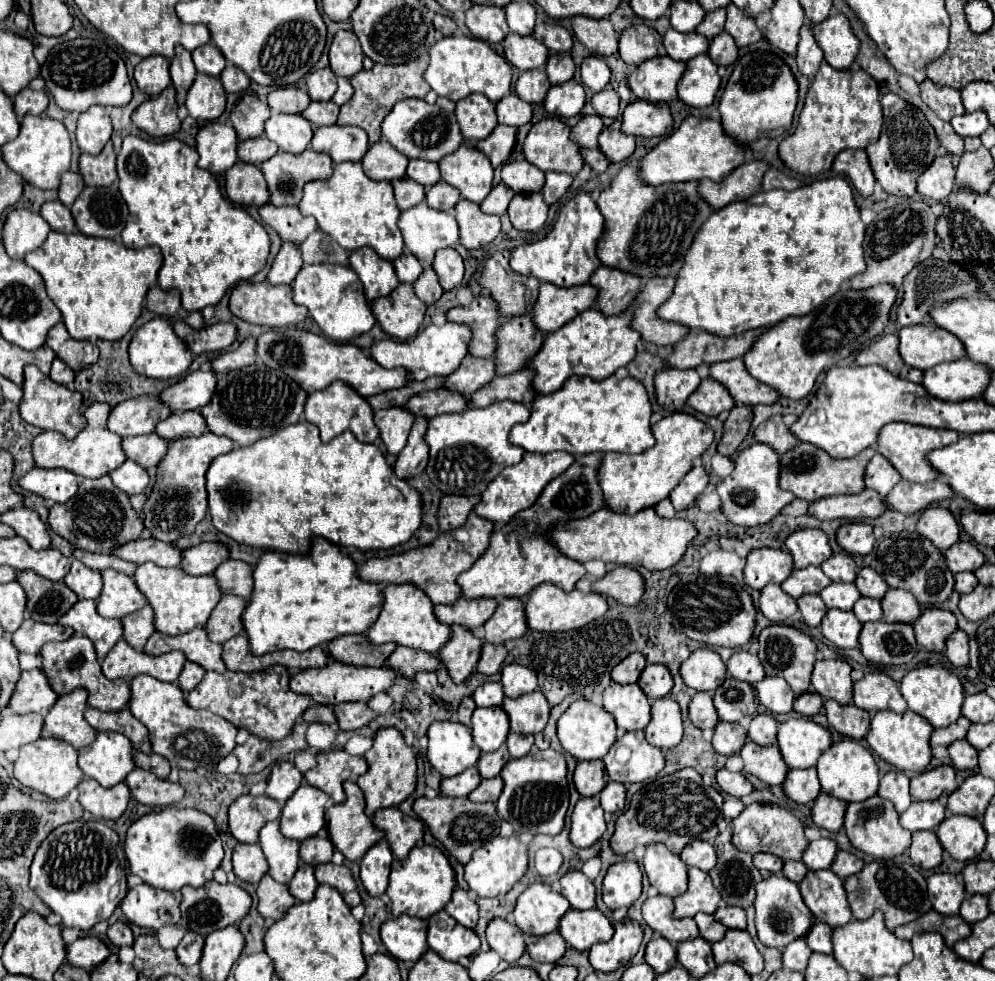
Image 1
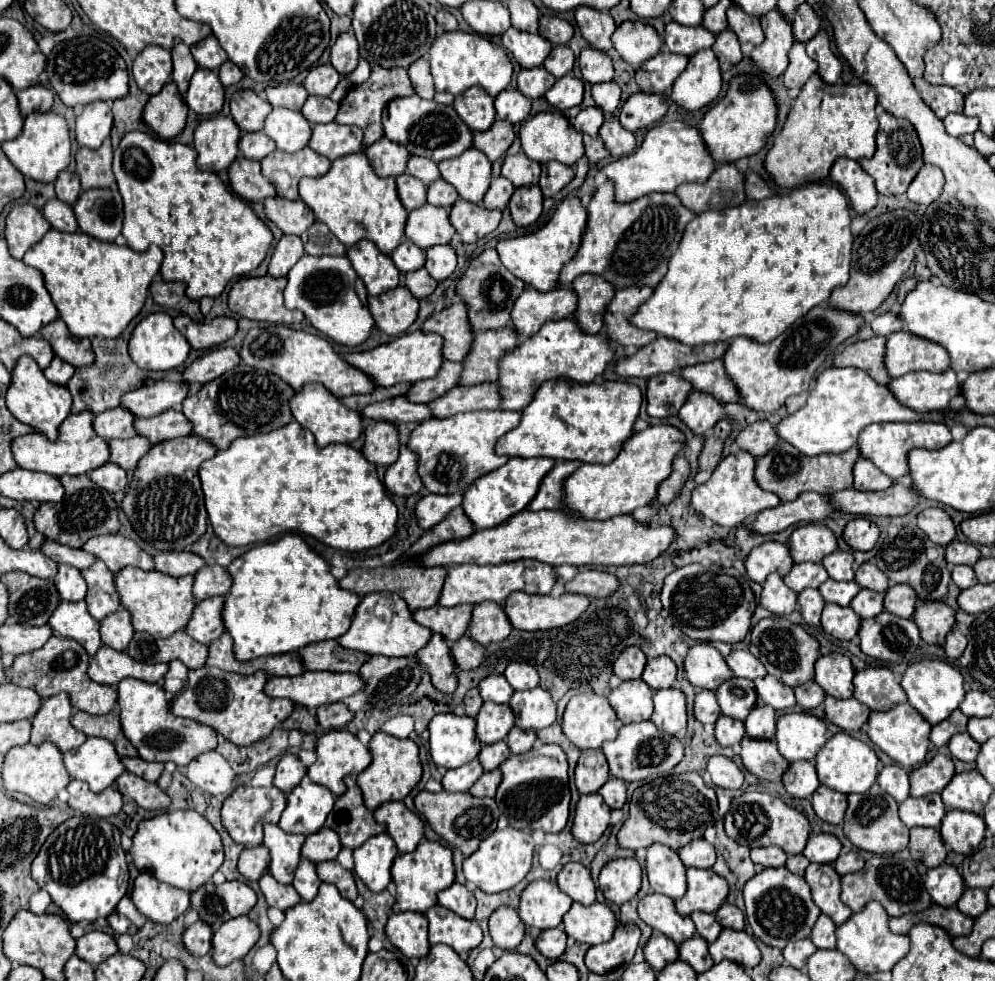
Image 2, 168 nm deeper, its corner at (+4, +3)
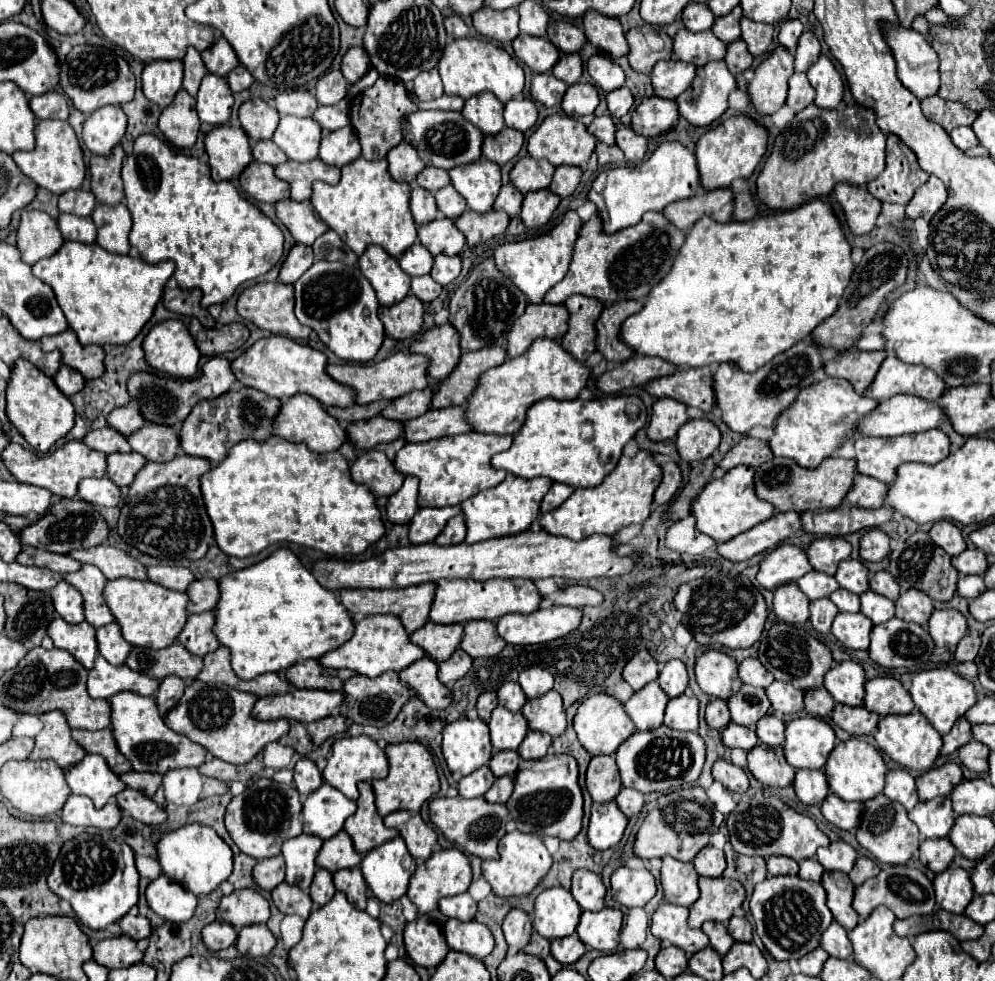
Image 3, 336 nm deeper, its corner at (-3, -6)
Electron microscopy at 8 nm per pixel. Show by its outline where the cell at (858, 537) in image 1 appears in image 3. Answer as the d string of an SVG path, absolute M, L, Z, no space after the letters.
M877 528L869 530L863 538L861 538L861 558L869 560L869 562L879 562L889 554L889 536Z

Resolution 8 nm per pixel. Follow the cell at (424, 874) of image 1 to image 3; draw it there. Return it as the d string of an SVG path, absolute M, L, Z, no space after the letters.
M441 848L441 850L433 852L429 860L425 860L423 864L417 866L415 874L411 876L407 896L419 908L421 914L429 914L429 912L437 910L441 898L467 892L467 888L471 884L471 878L473 878L473 874L471 874L471 864L469 864L467 854L461 852L459 848Z

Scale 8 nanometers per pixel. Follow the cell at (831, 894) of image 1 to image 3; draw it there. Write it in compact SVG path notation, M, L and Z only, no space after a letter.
M839 870L825 872L821 878L821 884L827 892L827 906L833 918L847 930L853 930L859 922L859 914L851 906L853 892L855 892L855 884L851 882L851 878Z

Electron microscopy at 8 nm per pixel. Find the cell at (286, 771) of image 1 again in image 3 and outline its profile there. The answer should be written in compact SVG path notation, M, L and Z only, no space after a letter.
M301 758L295 764L295 786L297 786L299 794L305 798L307 794L311 794L321 784L323 784L323 778L321 778L317 764L311 758Z

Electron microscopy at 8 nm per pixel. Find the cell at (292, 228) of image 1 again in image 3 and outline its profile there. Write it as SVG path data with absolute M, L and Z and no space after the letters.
M281 200L275 204L277 218L289 228L295 242L299 244L313 244L321 234L329 230L329 226L319 218L315 208L309 200L295 202L295 200Z

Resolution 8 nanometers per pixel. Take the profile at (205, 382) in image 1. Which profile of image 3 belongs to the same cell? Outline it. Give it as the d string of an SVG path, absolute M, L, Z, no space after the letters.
M125 406L125 408L115 408L113 412L109 412L107 424L111 428L115 428L119 434L129 436L135 430L143 428L147 422L145 422L145 418L139 414L139 410L135 406Z

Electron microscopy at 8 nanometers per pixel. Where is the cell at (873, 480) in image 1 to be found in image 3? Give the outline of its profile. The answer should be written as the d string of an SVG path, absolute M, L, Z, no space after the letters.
M857 474L855 480L853 480L851 490L845 496L845 500L853 506L861 506L865 510L875 510L875 508L881 508L885 504L887 488L889 488L887 484L883 484L875 478Z

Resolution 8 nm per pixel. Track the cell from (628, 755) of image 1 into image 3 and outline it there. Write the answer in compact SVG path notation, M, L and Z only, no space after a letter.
M659 726L651 732L635 732L617 750L617 766L625 788L647 792L671 792L685 784L693 784L705 762L705 742L697 732L679 732L669 726Z

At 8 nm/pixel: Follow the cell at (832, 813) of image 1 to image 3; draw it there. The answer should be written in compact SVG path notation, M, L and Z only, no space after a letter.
M829 794L823 800L821 812L833 826L837 826L841 830L851 830L853 826L857 828L857 824L859 824L859 816L863 812L863 802L845 802L839 796Z

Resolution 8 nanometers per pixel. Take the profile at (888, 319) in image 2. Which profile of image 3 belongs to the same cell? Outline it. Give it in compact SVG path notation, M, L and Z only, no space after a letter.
M881 334L861 336L857 341L857 347L862 351L876 351L885 348L885 339Z

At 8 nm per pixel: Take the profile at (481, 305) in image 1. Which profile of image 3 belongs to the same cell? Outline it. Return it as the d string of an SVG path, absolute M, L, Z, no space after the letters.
M449 322L435 326L415 336L415 340L409 346L409 352L425 356L429 360L427 376L433 382L441 382L451 374L453 366L457 366L459 362L459 334L453 330Z

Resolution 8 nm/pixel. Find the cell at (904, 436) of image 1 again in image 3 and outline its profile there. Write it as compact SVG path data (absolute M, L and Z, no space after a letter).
M933 428L925 430L919 434L905 434L905 436L895 436L895 438L857 438L855 442L855 452L857 452L857 472L877 478L885 484L891 484L895 480L895 470L903 462L923 462L923 464L937 464L941 458L917 458L917 456L949 456L949 438Z

